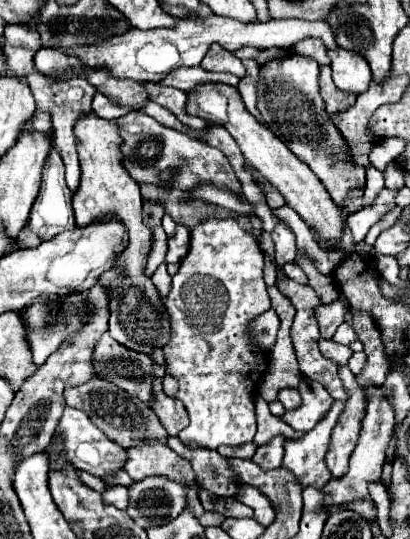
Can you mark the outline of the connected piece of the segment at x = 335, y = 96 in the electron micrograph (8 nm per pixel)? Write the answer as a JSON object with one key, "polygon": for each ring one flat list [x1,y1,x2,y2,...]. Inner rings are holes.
{"polygon":[[328,65,320,67,320,79,318,79,318,83,320,83,320,95,324,99,324,107,326,107,328,115,346,111,356,101,354,95,344,95,344,91,338,91,338,87,334,87,332,69]]}

